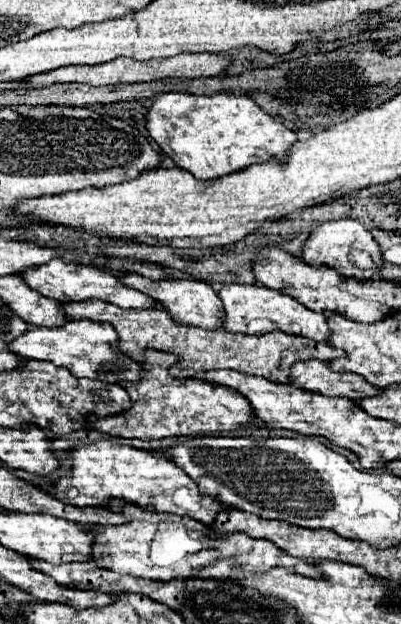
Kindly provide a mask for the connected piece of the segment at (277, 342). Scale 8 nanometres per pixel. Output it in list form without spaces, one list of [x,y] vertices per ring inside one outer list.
[[[70,302],[66,306],[66,316],[70,320],[82,320],[90,318],[96,322],[110,322],[118,332],[118,350],[122,354],[128,354],[136,362],[144,362],[146,350],[162,350],[180,354],[178,366],[172,366],[172,374],[180,376],[180,370],[194,370],[194,372],[208,372],[208,370],[238,370],[246,374],[264,376],[272,382],[288,384],[290,382],[290,368],[292,364],[300,360],[334,360],[342,356],[342,350],[334,348],[332,344],[320,344],[302,336],[292,334],[262,334],[262,336],[248,336],[248,334],[234,334],[226,330],[204,330],[196,326],[184,326],[176,324],[168,310],[152,308],[152,310],[122,310],[120,306],[110,306],[108,302]]]

